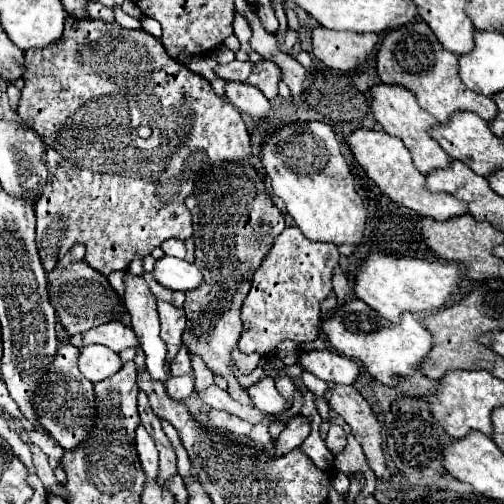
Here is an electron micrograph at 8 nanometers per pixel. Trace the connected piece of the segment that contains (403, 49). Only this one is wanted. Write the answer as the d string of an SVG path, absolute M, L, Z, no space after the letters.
M422 19L388 31L376 53L376 71L382 83L396 83L410 89L416 95L418 105L432 113L440 123L446 123L456 111L472 111L484 121L492 121L496 113L494 101L480 93L472 93L460 81L456 65L458 57L440 45L432 29Z

